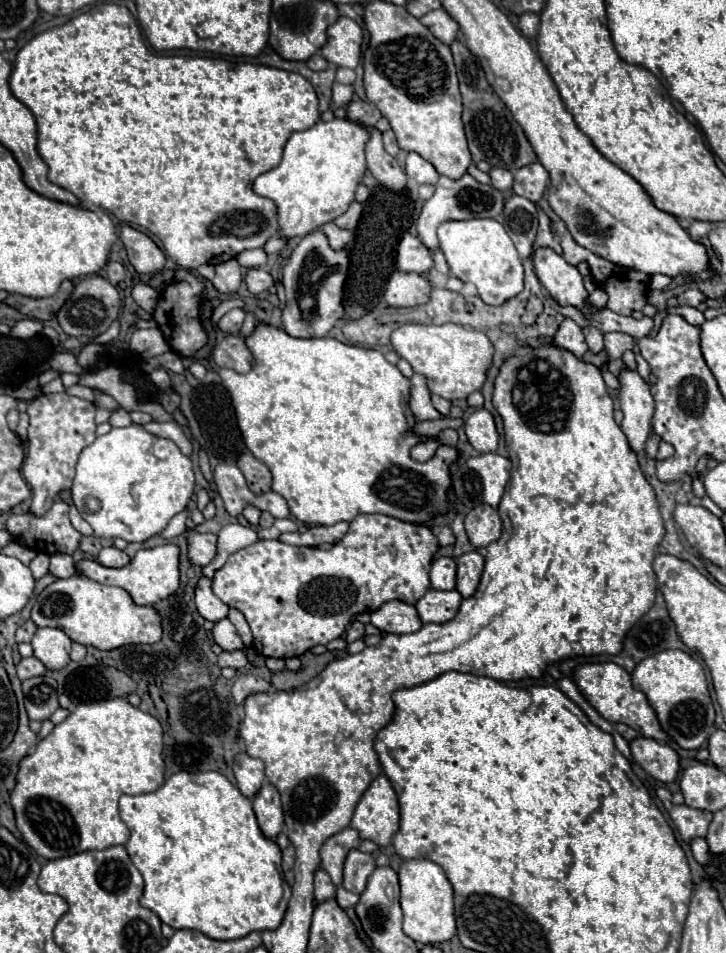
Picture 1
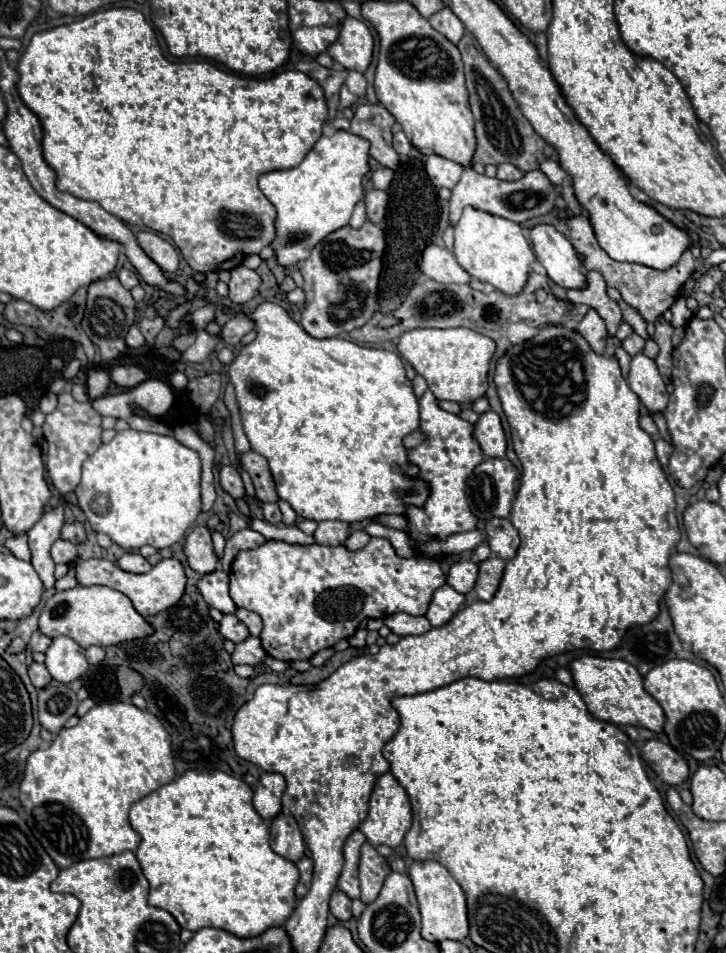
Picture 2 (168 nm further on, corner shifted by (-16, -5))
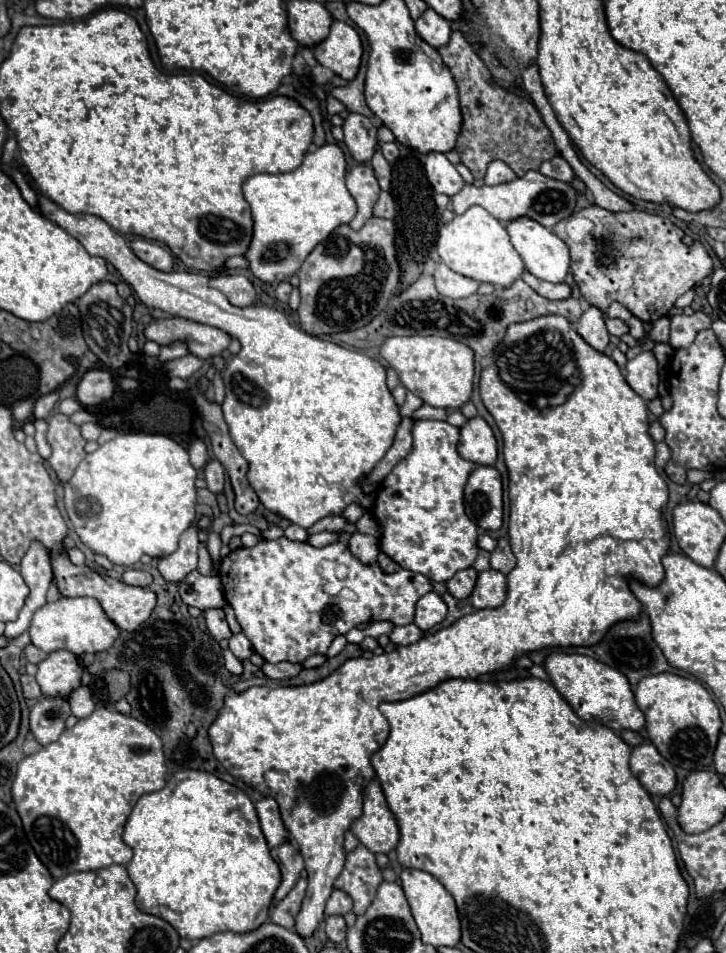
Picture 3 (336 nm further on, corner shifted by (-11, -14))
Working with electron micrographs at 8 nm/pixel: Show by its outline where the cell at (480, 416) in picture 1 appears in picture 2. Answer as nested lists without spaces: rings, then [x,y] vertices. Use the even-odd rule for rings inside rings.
[[[494,410],[480,414],[478,422],[474,424],[474,438],[486,456],[504,458],[506,436],[504,436],[502,424],[500,424],[500,416]]]

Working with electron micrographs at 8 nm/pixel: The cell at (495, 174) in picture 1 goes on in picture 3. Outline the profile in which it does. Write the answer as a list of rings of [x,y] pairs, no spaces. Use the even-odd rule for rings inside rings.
[[[491,161],[485,173],[485,185],[499,185],[515,179],[517,175],[503,163],[503,161]]]

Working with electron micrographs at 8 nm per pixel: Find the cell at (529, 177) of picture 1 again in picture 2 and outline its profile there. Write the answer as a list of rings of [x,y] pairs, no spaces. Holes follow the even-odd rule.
[[[556,158],[544,160],[544,162],[540,164],[540,170],[544,170],[544,174],[550,178],[550,182],[556,182],[556,186],[562,184],[562,180],[566,178],[566,170],[558,164]]]

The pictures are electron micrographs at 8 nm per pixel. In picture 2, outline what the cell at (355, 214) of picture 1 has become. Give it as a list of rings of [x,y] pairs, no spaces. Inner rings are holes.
[[[370,188],[366,190],[366,212],[368,212],[368,220],[380,224],[386,216],[386,206],[388,206],[388,194],[384,190],[376,190],[376,188]]]

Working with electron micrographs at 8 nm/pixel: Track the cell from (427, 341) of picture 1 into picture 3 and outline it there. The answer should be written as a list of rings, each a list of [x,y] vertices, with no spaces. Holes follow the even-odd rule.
[[[387,337],[381,357],[395,369],[407,391],[419,395],[427,405],[441,409],[461,409],[473,391],[475,353],[465,343],[445,337]]]

